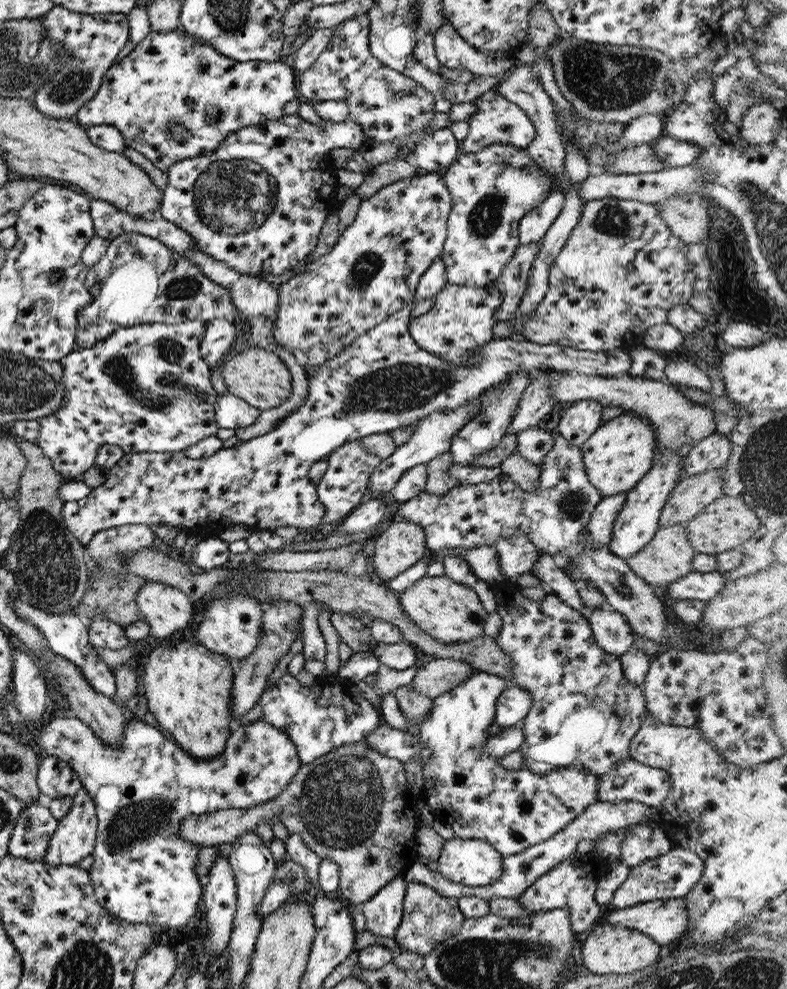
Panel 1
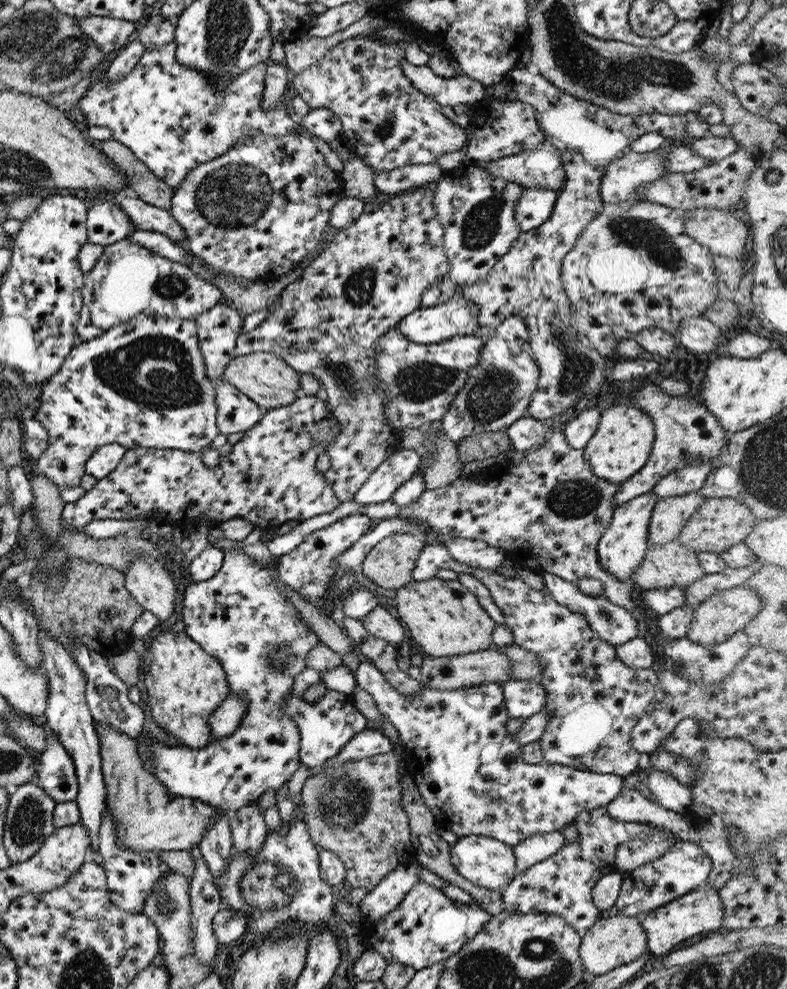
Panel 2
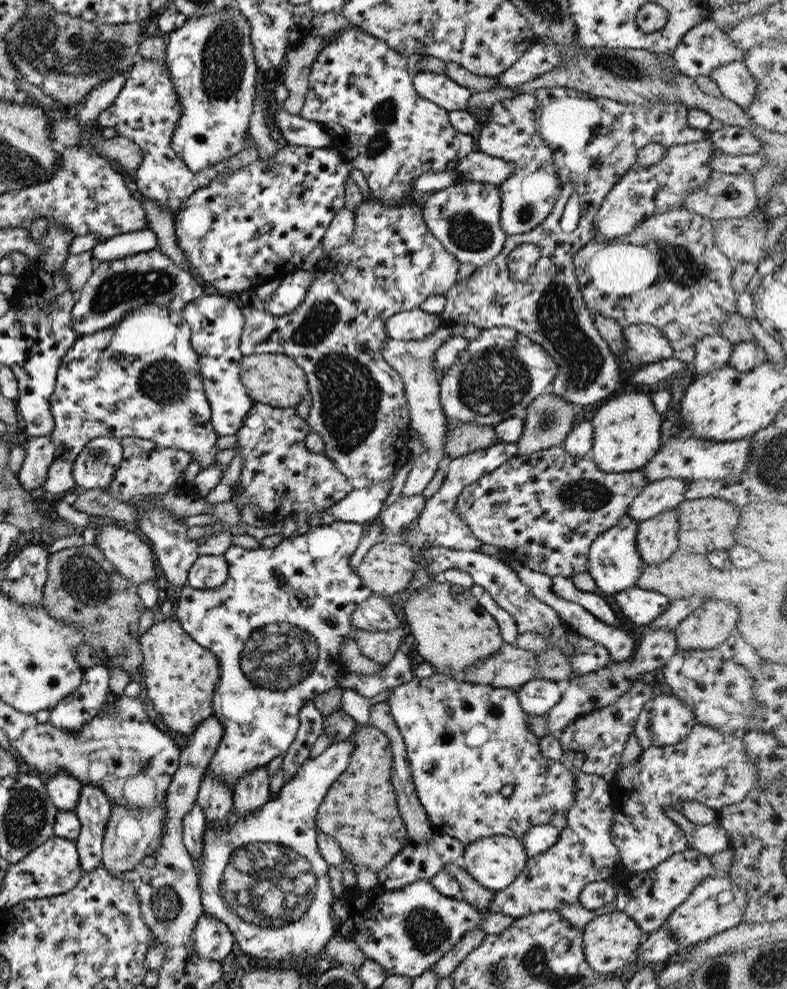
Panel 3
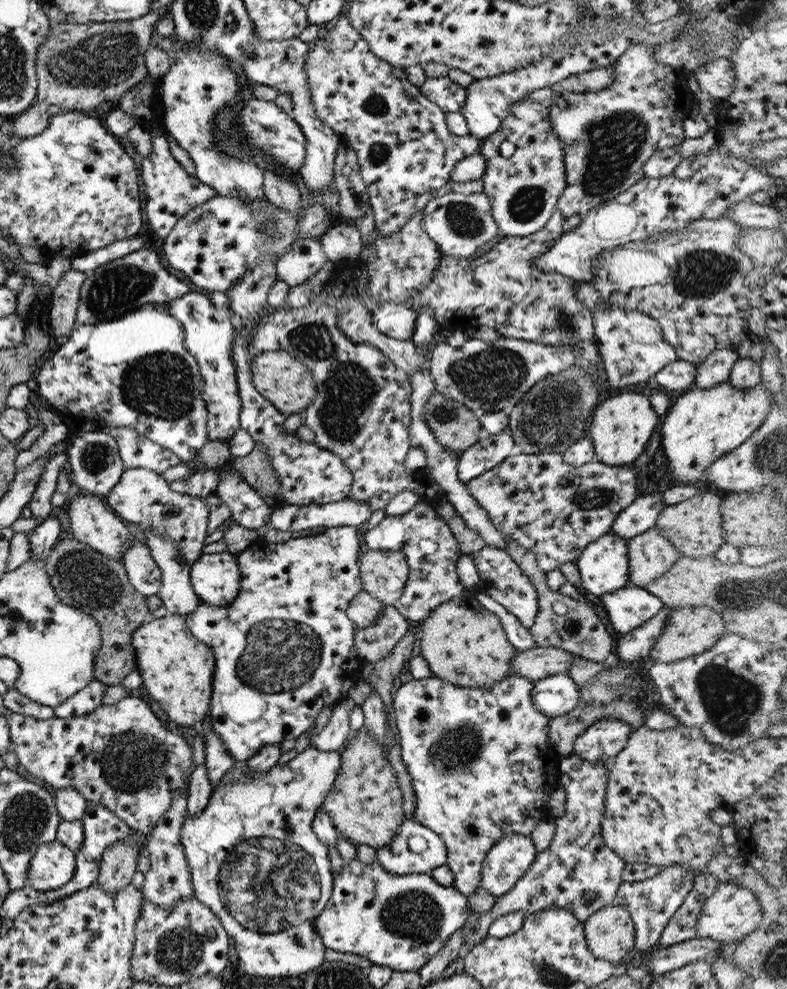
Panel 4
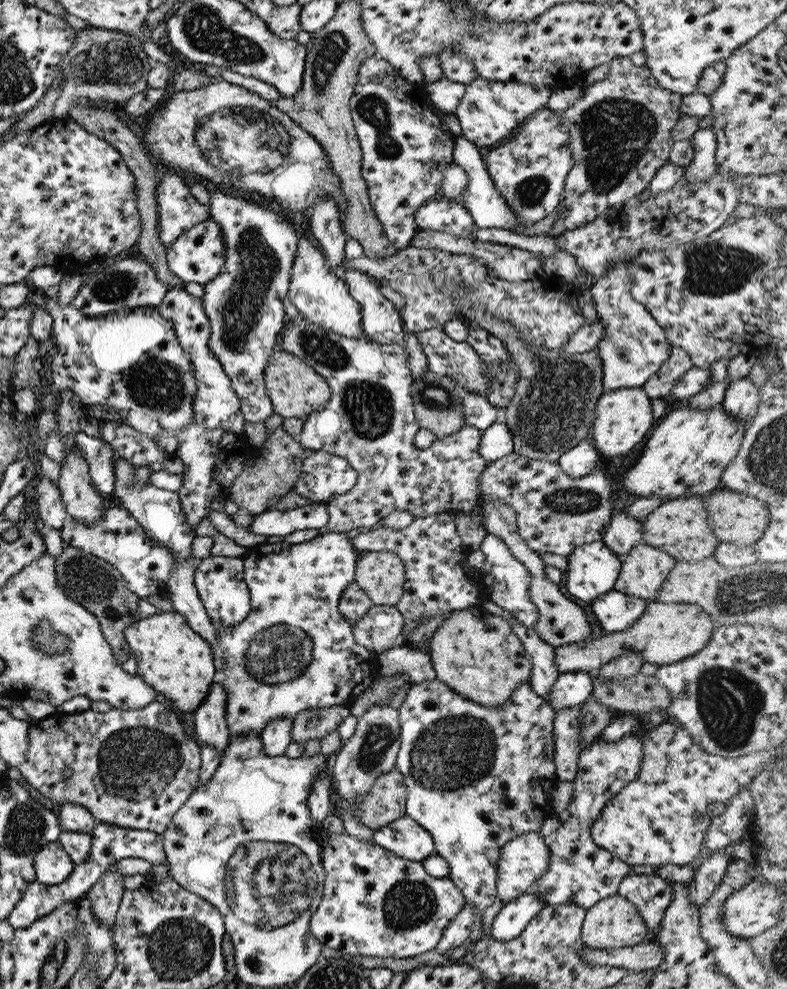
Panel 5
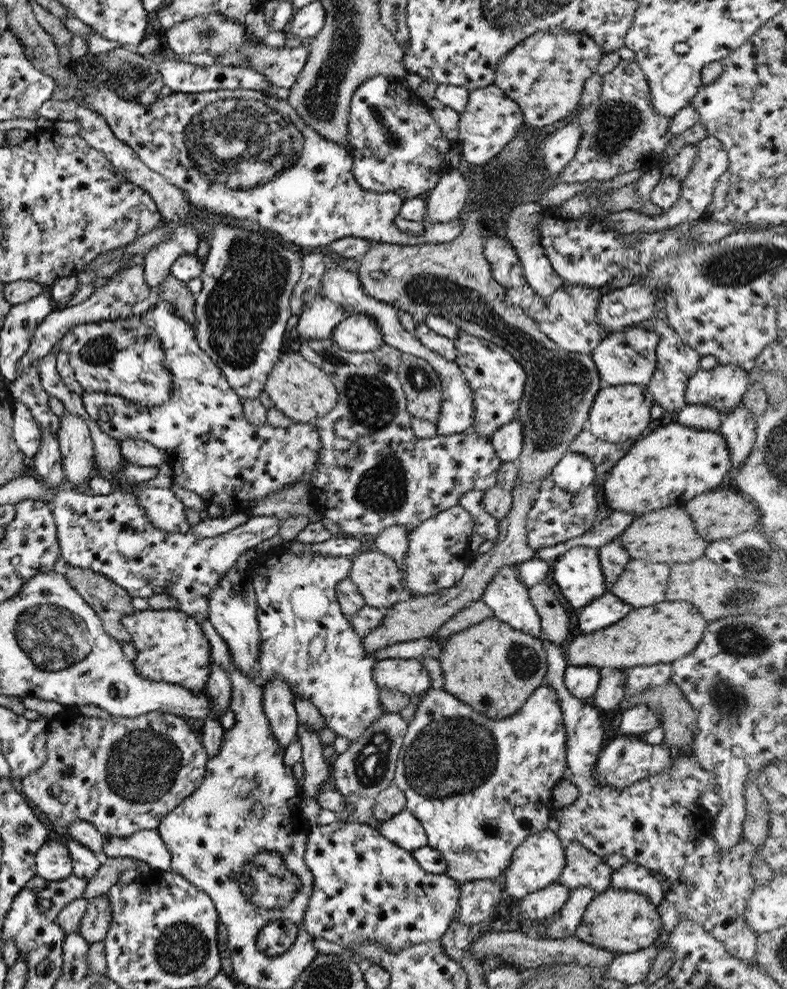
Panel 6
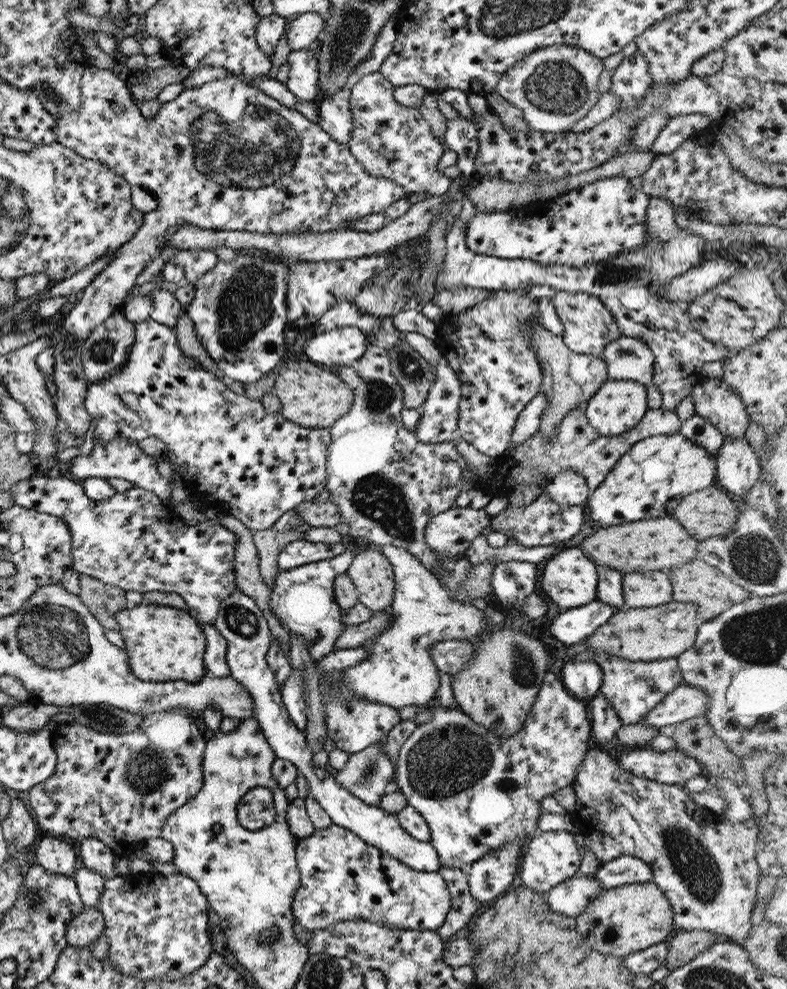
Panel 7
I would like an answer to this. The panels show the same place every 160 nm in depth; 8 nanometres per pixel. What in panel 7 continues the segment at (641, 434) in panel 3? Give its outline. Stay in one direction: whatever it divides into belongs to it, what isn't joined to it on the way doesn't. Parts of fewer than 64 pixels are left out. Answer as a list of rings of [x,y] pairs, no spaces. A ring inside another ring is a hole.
[[[632,380],[605,381],[583,405],[587,423],[599,436],[618,436],[627,432],[642,420],[648,410],[646,404],[646,385]]]

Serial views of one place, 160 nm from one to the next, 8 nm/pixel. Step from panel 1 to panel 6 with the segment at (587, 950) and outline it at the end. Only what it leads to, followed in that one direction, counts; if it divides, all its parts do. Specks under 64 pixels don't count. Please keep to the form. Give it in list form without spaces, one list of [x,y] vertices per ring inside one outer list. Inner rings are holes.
[[[610,889],[599,896],[594,896],[587,903],[586,911],[583,912],[581,922],[577,924],[574,936],[587,945],[621,955],[648,948],[659,936],[660,929],[659,914],[647,896]]]

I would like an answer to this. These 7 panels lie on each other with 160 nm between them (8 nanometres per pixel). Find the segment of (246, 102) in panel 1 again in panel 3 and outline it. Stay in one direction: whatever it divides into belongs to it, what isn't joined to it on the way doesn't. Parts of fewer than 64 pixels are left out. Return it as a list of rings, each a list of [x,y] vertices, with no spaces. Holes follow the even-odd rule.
[[[137,56],[114,101],[96,118],[97,129],[113,127],[117,135],[126,136],[141,149],[143,160],[135,169],[133,182],[140,196],[154,200],[161,209],[173,212],[176,212],[196,190],[207,186],[222,172],[236,170],[255,162],[258,158],[254,138],[248,134],[246,148],[213,166],[206,166],[201,172],[191,172],[170,147],[171,135],[179,115],[180,104],[171,86],[165,60],[151,61]]]

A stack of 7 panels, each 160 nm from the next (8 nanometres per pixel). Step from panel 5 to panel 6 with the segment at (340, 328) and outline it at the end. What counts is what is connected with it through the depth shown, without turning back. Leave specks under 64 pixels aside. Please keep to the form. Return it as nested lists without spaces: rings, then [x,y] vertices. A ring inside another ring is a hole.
[[[318,289],[318,294],[298,316],[296,331],[300,339],[328,338],[333,327],[347,316],[338,304],[325,300]]]

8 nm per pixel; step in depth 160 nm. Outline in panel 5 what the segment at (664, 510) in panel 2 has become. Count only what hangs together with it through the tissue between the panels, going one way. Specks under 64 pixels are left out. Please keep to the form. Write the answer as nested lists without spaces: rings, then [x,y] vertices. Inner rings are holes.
[[[638,543],[621,560],[612,590],[653,601],[676,560],[659,549]]]

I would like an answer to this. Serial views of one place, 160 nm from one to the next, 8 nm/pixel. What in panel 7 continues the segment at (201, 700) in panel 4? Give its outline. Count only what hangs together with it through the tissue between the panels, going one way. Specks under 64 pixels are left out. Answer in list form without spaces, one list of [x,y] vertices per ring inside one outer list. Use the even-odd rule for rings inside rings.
[[[139,603],[117,611],[114,617],[129,670],[138,680],[159,683],[181,680],[195,684],[207,675],[202,659],[205,637],[190,614],[165,605]]]

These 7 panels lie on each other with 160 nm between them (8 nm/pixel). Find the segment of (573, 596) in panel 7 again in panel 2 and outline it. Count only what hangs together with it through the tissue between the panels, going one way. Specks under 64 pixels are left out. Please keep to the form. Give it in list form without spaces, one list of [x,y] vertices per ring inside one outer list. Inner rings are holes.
[[[647,492],[621,503],[614,509],[605,530],[597,544],[597,558],[600,567],[616,580],[628,580],[632,572],[639,566],[647,551],[647,529],[653,505],[657,502],[652,492]]]

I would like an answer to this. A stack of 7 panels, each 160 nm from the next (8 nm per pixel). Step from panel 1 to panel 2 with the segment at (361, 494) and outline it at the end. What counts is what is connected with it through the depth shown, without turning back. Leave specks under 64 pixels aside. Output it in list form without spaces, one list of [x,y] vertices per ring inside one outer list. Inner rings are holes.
[[[430,183],[397,196],[378,194],[365,200],[361,215],[347,228],[336,231],[327,247],[301,271],[301,276],[282,290],[272,313],[255,328],[241,332],[234,344],[235,357],[253,352],[273,353],[296,373],[310,374],[319,381],[320,394],[339,427],[333,442],[325,448],[329,469],[323,473],[323,480],[340,503],[349,503],[371,473],[390,454],[401,449],[400,431],[387,424],[383,416],[386,392],[374,385],[374,348],[382,334],[420,306],[423,291],[432,284],[439,284],[448,271],[442,245],[444,230],[435,219],[433,199],[434,189]]]

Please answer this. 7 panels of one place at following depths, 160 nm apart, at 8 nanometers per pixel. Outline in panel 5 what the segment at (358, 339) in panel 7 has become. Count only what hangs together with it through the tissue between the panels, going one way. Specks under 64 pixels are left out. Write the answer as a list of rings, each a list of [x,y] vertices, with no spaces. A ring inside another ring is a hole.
[[[347,269],[341,278],[347,285],[349,296],[360,306],[360,331],[377,344],[401,343],[405,330],[400,311],[379,293],[375,278]]]

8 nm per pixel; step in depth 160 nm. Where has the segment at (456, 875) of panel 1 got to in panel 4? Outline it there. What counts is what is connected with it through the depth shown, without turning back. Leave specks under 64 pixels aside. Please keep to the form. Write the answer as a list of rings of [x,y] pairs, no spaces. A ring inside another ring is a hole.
[[[528,835],[502,836],[482,859],[479,888],[495,898],[505,895],[525,874],[536,853]]]

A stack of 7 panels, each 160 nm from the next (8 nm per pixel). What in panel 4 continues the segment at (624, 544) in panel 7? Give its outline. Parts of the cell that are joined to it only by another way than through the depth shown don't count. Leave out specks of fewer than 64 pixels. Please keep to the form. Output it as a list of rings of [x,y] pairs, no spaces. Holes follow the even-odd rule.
[[[699,492],[680,503],[664,506],[658,512],[655,521],[656,528],[665,537],[665,540],[669,541],[669,545],[679,556],[693,558],[713,556],[725,543],[719,512],[721,496],[722,494]]]

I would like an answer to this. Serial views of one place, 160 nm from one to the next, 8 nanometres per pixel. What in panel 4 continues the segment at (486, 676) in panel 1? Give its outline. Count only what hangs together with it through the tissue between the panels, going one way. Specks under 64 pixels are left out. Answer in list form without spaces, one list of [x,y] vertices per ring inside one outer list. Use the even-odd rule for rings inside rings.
[[[509,675],[503,680],[496,682],[491,689],[462,688],[451,685],[440,678],[431,676],[421,680],[412,679],[401,685],[398,690],[391,694],[393,718],[398,730],[398,743],[400,757],[405,765],[407,774],[411,780],[414,796],[412,816],[421,826],[434,832],[444,842],[446,848],[446,865],[453,873],[453,889],[467,898],[473,895],[473,891],[479,888],[482,859],[486,852],[502,836],[506,834],[529,835],[534,826],[541,820],[549,817],[547,802],[551,792],[555,792],[558,782],[558,763],[561,756],[554,750],[548,741],[548,717],[537,712],[530,699],[532,680],[525,677]]]

